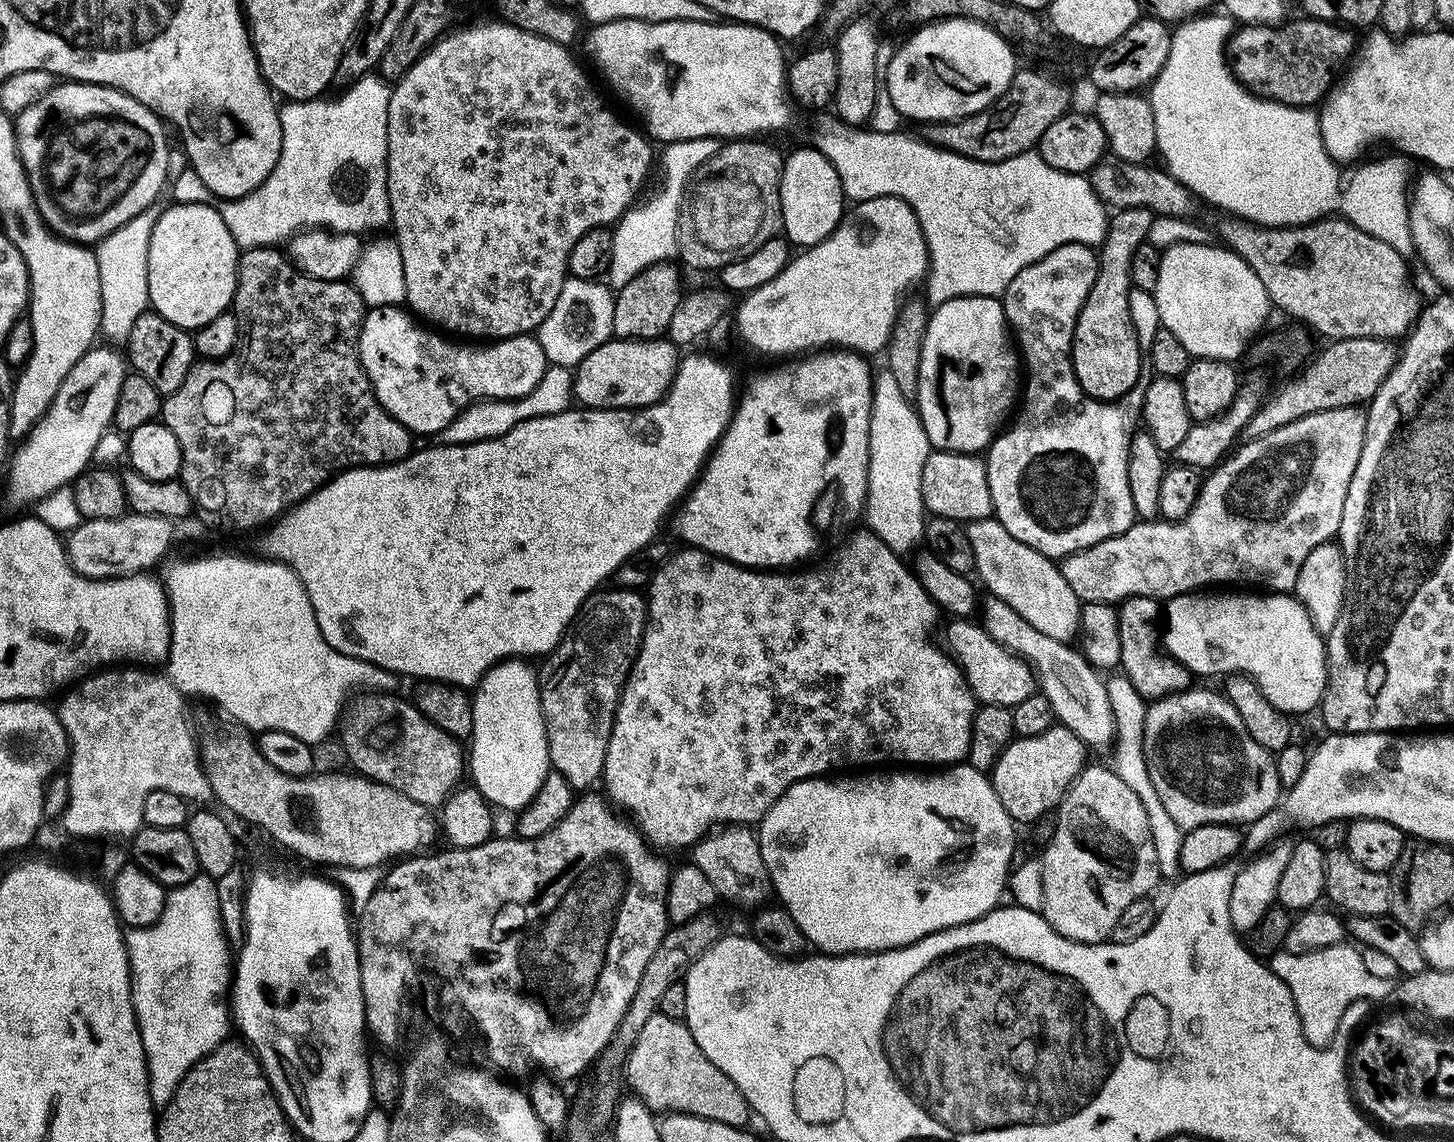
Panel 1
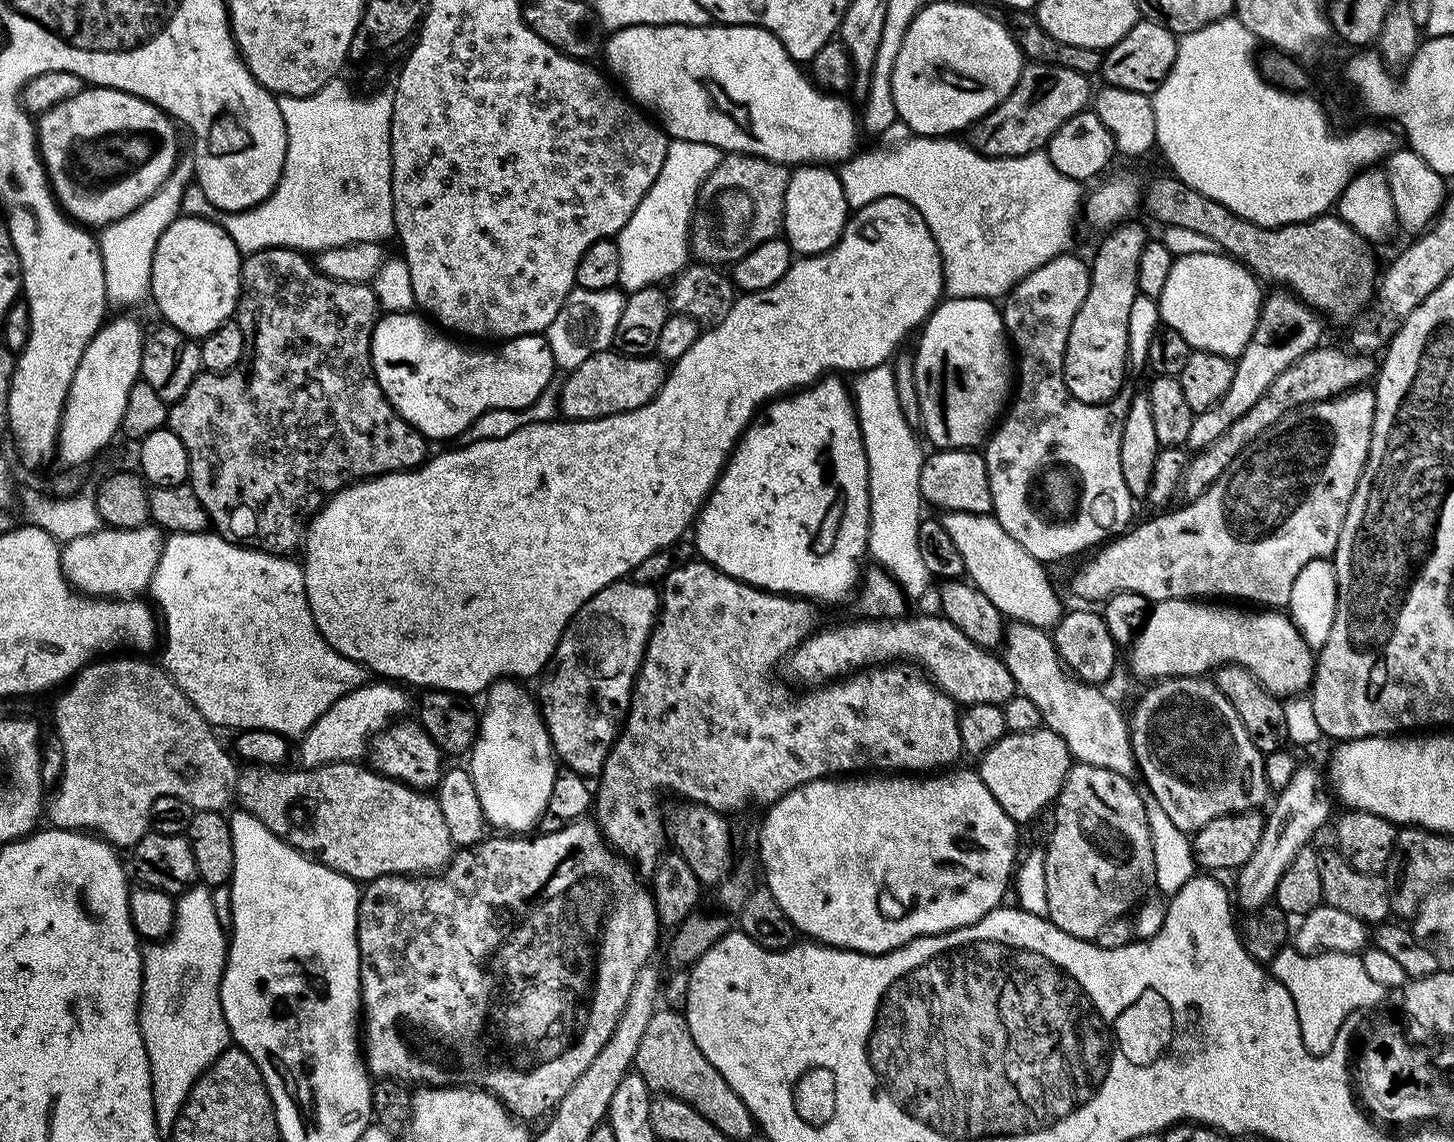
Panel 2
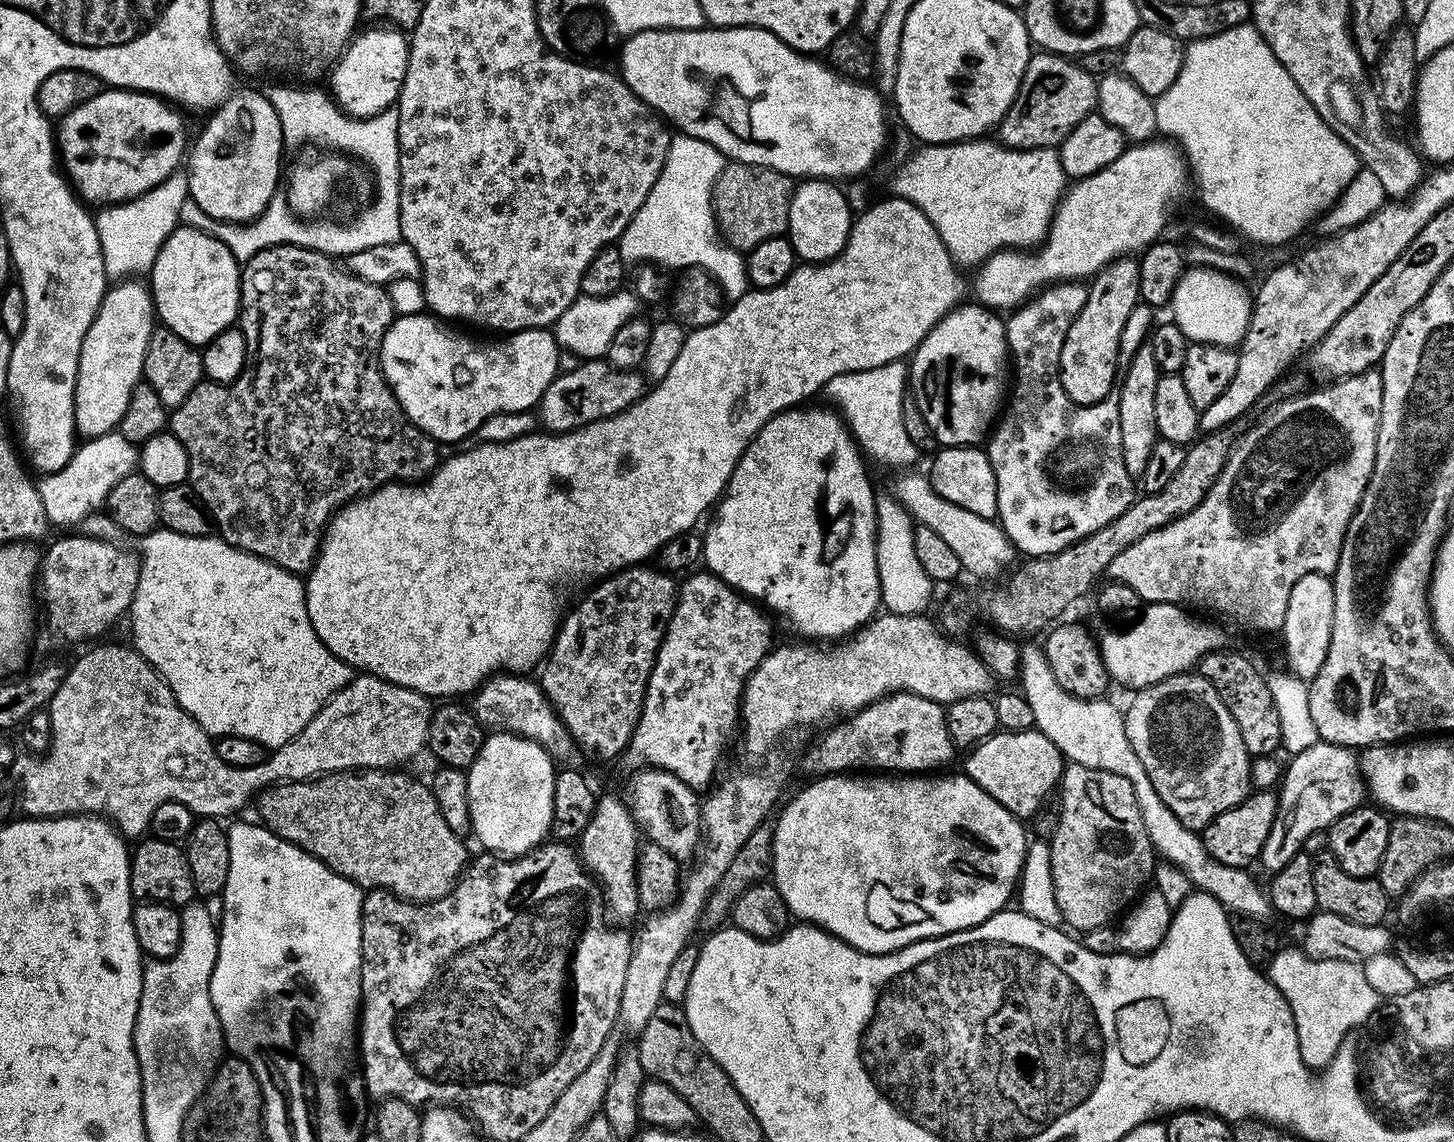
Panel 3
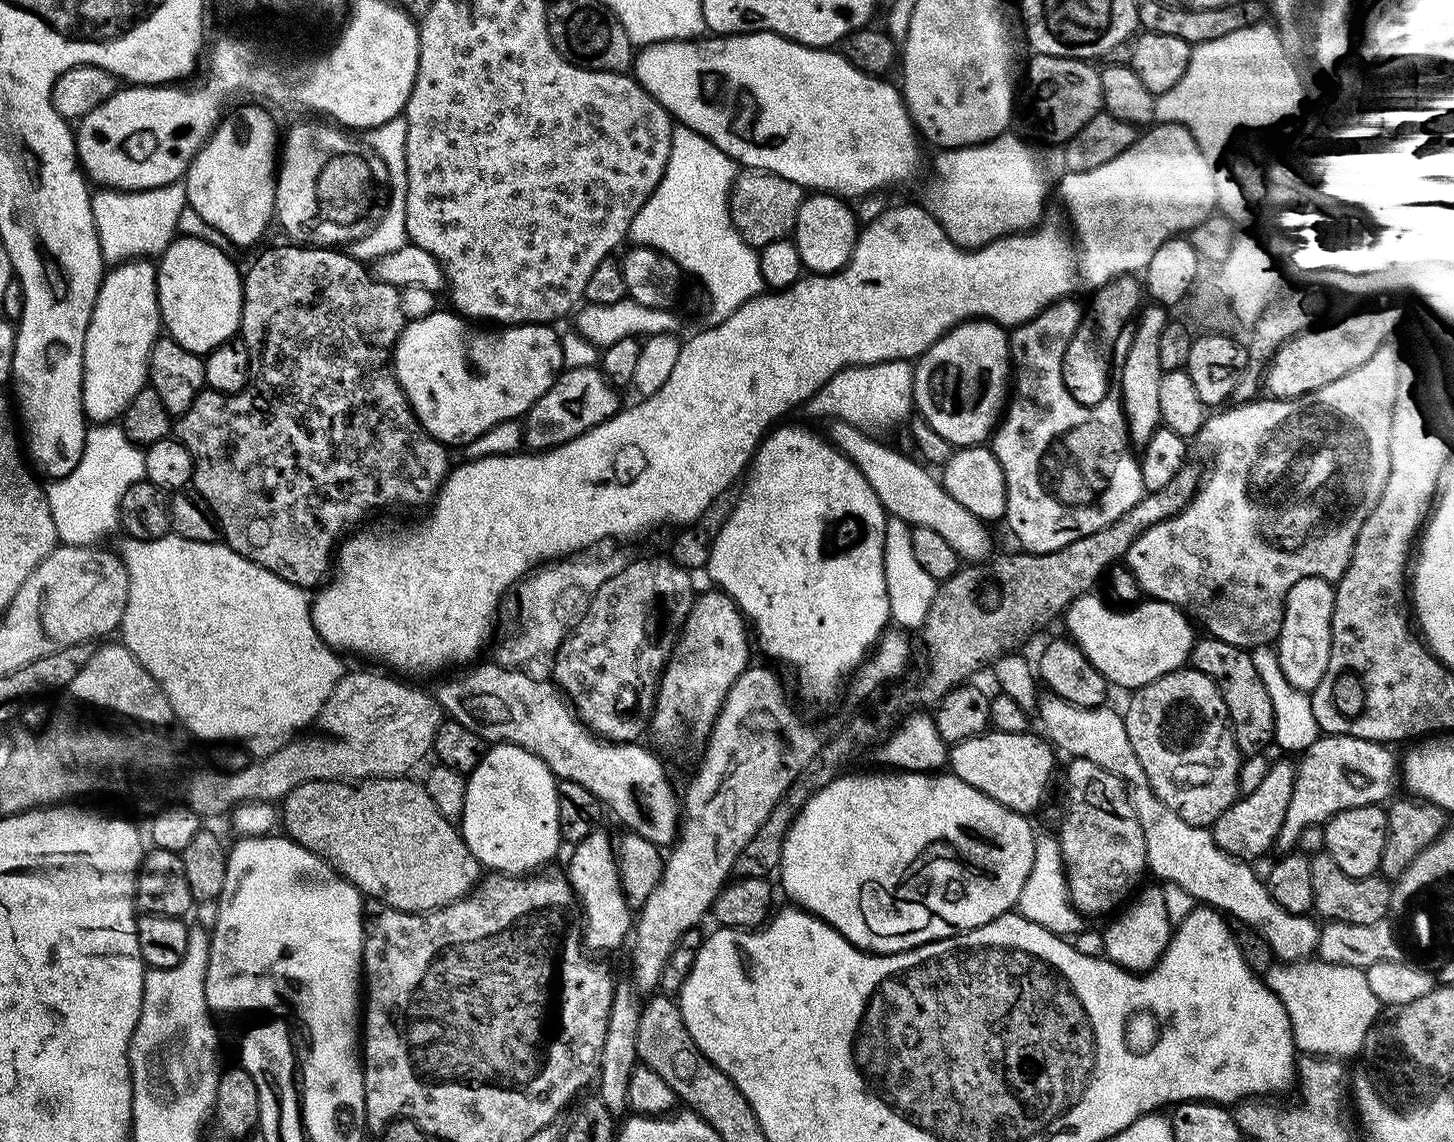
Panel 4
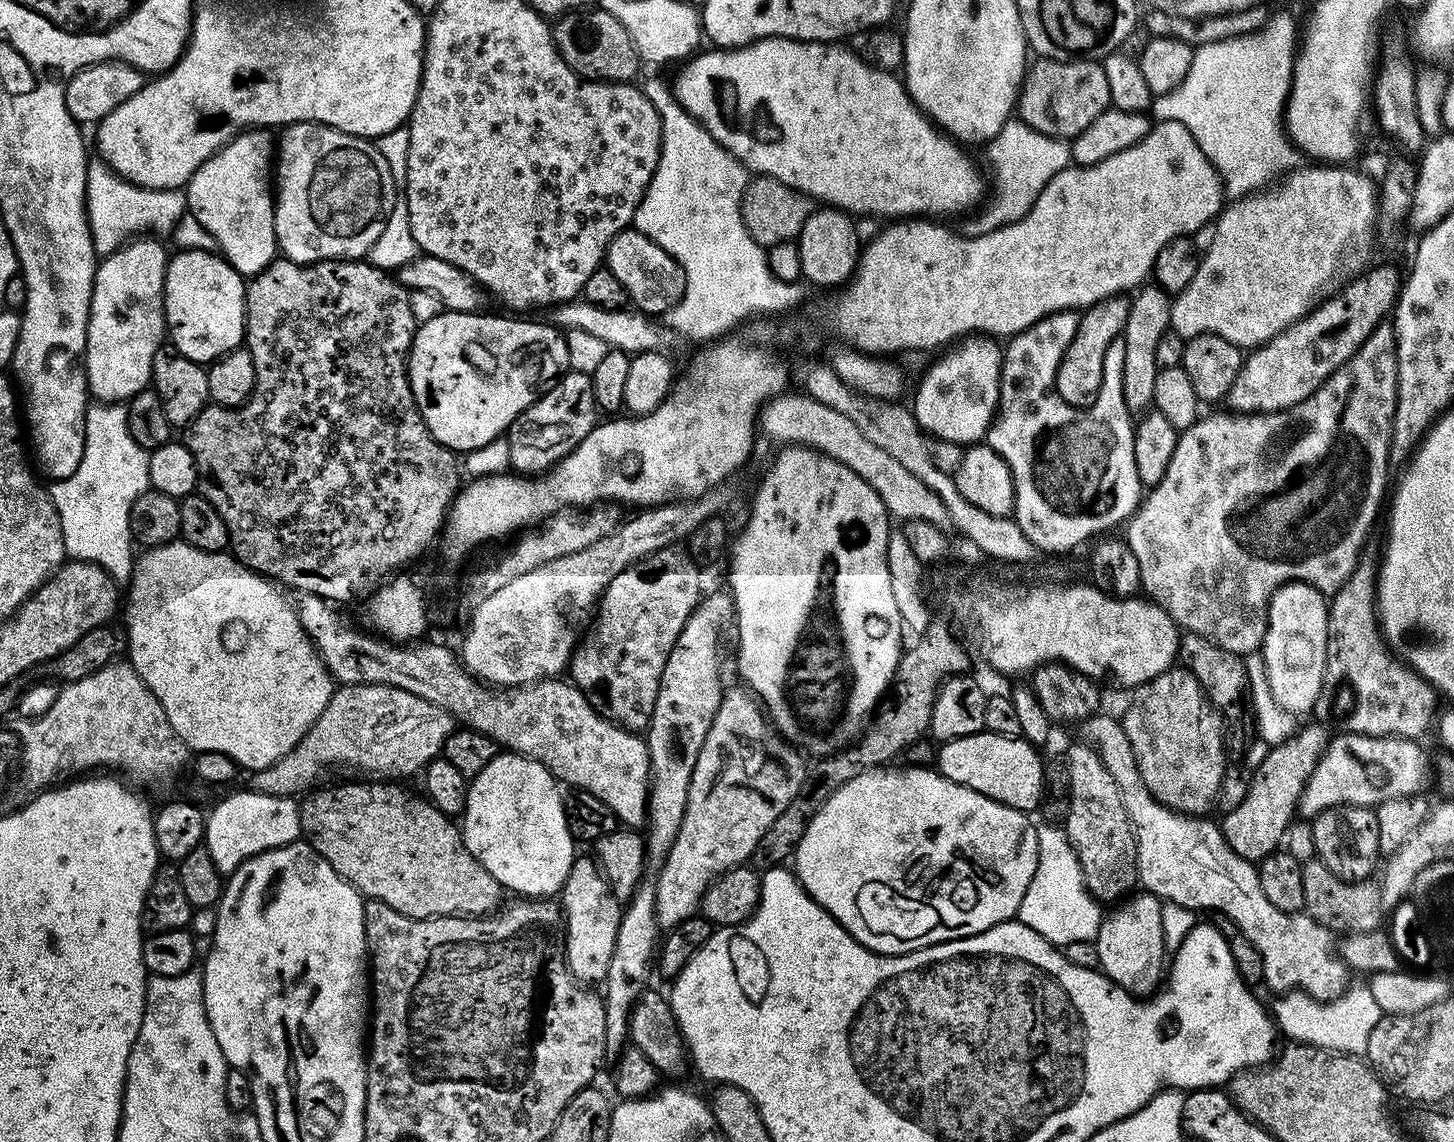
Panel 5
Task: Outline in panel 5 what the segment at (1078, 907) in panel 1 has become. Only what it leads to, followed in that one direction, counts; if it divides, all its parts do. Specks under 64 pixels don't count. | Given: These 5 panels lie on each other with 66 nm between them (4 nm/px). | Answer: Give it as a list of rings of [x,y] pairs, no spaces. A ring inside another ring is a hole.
[[[1079,742],[1066,755],[1070,778],[1070,810],[1066,821],[1068,840],[1080,859],[1089,892],[1097,901],[1119,901],[1137,887],[1136,836],[1116,779],[1106,770],[1099,752],[1087,742]]]

